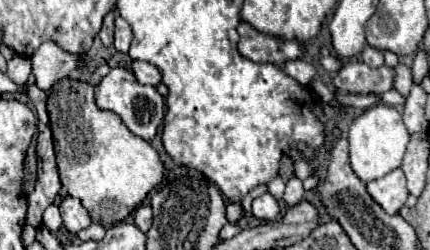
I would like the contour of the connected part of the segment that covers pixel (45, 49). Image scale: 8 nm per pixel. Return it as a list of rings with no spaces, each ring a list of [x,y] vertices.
[[[47,41],[43,43],[31,57],[33,61],[33,75],[35,83],[41,91],[49,91],[53,83],[57,83],[63,77],[69,77],[75,69],[81,67],[79,55],[71,55],[63,49],[59,49],[55,43]]]

